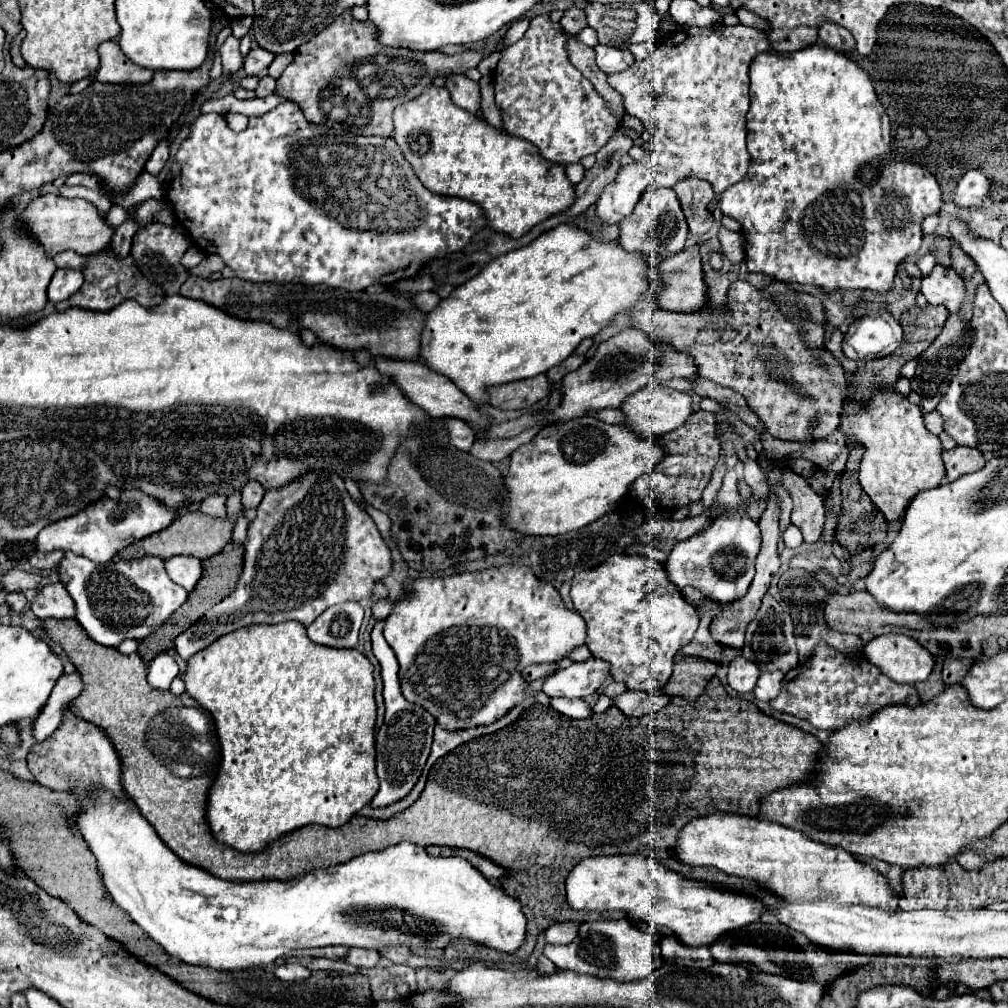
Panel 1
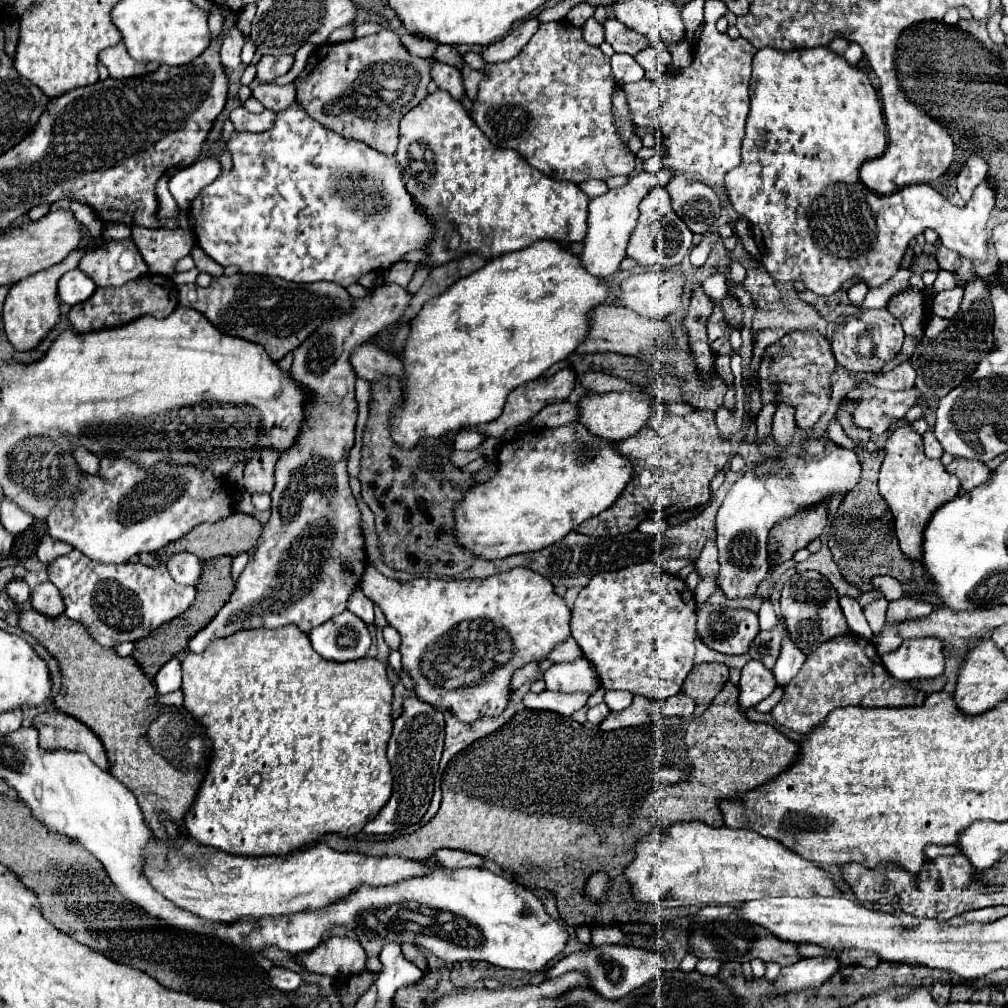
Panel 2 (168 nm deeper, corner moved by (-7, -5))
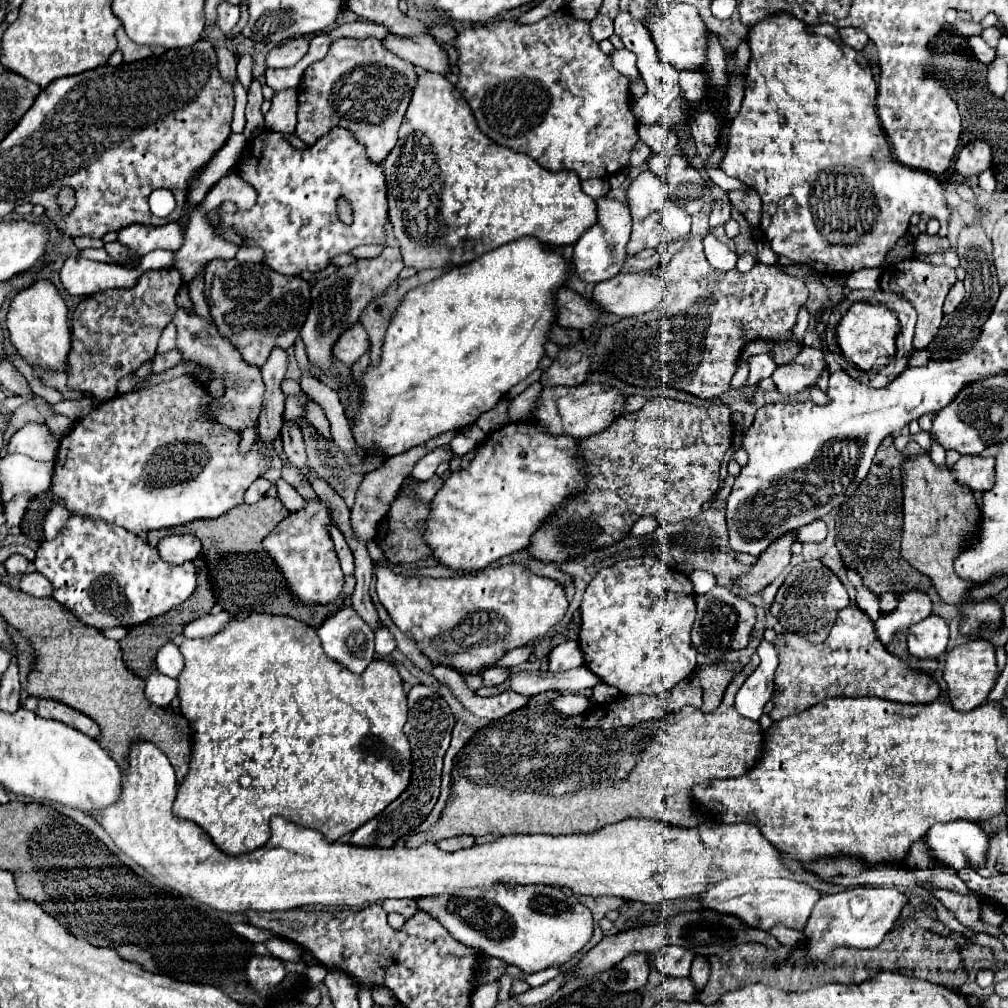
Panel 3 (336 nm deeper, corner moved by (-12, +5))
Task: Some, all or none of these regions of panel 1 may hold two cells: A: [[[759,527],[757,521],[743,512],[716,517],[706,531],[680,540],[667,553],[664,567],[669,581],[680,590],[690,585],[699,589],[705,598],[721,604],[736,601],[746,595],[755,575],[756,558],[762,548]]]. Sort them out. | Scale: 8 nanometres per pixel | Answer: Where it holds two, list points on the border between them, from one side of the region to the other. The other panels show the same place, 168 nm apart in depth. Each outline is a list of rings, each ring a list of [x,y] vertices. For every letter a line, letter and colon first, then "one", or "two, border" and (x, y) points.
A: one

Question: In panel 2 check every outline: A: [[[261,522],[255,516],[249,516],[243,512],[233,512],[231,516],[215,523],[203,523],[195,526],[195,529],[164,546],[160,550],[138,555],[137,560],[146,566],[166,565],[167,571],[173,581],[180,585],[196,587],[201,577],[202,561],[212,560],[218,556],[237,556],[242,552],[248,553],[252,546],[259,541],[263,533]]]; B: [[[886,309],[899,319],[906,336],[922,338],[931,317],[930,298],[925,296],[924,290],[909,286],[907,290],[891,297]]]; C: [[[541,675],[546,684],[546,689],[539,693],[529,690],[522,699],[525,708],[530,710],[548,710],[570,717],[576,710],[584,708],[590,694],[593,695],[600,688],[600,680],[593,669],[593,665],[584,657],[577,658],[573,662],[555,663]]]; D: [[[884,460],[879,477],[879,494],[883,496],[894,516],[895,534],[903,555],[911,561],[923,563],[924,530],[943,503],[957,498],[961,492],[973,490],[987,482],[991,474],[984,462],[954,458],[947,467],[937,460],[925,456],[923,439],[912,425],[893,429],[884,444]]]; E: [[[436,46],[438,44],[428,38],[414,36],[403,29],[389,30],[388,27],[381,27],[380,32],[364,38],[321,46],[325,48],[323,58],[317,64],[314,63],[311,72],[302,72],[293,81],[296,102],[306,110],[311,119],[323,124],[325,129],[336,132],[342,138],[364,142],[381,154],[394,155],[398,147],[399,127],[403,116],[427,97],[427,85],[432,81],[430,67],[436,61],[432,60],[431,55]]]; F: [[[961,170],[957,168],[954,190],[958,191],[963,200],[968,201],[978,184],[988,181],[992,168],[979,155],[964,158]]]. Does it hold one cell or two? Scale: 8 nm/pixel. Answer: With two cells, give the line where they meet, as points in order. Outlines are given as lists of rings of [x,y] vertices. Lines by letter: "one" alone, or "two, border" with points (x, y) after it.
A: two, border (201, 561), (193, 553), (177, 551), (166, 560), (166, 564)
B: one
C: two, border (546, 689), (568, 692), (590, 693)
D: two, border (946, 467), (959, 481), (961, 491)
E: two, border (399, 31), (398, 39), (400, 43), (411, 54), (417, 57), (430, 58)
F: one

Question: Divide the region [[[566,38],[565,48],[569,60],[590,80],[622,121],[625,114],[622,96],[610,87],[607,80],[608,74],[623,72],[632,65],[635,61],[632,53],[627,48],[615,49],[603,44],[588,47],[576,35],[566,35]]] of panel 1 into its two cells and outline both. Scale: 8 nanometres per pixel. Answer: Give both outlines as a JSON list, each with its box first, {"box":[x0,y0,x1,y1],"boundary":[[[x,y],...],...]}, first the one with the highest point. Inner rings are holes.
[{"box":[565,35,625,121],"boundary":[[[566,35],[566,38],[565,48],[569,60],[590,80],[592,86],[597,89],[598,94],[605,98],[609,106],[615,110],[615,114],[619,116],[619,120],[622,121],[625,114],[622,96],[608,84],[608,74],[602,72],[596,66],[594,49],[584,45],[576,35]]]},{"box":[593,44,635,74],"boundary":[[[596,44],[593,49],[596,66],[607,74],[623,72],[635,61],[627,48],[615,49],[603,44]]]}]

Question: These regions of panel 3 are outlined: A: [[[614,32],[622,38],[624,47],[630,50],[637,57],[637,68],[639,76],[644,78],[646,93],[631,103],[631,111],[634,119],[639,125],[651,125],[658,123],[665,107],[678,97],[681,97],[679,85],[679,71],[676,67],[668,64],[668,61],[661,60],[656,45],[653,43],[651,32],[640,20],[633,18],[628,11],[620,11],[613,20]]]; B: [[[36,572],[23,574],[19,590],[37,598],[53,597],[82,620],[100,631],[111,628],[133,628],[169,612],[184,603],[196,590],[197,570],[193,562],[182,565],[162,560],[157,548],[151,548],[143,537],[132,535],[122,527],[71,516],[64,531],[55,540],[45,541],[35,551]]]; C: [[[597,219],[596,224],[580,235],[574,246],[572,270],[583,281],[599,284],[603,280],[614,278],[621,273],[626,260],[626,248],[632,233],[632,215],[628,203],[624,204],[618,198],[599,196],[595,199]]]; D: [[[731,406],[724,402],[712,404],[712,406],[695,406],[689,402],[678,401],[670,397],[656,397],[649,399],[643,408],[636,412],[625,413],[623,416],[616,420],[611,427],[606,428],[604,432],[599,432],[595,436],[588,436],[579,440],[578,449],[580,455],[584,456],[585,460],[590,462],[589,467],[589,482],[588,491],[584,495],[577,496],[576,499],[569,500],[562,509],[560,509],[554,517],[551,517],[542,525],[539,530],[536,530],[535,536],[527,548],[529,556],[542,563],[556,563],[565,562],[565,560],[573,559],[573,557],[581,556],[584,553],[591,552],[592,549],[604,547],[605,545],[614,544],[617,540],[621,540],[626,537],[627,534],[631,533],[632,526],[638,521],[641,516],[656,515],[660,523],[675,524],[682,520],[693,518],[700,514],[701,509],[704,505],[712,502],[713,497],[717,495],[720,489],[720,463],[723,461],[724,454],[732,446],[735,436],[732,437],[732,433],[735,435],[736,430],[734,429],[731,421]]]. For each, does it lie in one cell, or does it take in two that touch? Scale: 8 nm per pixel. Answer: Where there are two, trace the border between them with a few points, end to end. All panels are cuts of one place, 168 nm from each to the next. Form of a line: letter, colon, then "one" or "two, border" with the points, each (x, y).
A: one
B: two, border (36, 571), (42, 574), (51, 584), (53, 596)
C: one
D: one

